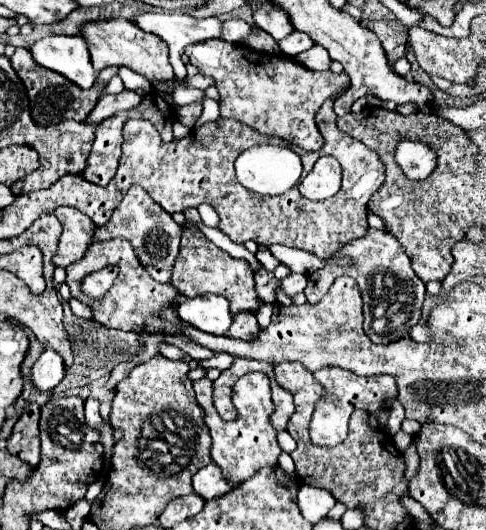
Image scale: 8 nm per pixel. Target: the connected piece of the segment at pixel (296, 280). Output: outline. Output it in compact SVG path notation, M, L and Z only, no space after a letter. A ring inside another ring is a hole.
M289 274L287 278L281 280L281 288L287 296L303 292L305 290L305 276L303 274Z

